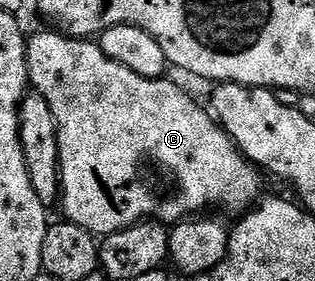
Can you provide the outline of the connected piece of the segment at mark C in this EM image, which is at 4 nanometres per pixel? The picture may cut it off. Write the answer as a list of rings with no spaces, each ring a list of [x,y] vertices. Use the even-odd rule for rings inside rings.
[[[63,32],[40,33],[28,41],[28,79],[31,88],[50,103],[50,111],[54,111],[54,119],[58,127],[58,155],[60,156],[60,199],[64,205],[63,216],[73,225],[90,231],[97,238],[103,239],[111,233],[117,233],[131,225],[141,224],[145,219],[156,223],[179,223],[185,219],[195,218],[203,209],[225,209],[228,213],[243,214],[257,204],[260,193],[260,177],[262,173],[253,165],[233,143],[226,132],[207,108],[204,109],[184,89],[179,89],[169,79],[146,79],[142,75],[134,75],[130,67],[122,67],[122,63],[114,63],[100,50],[99,44],[88,39],[69,39]]]

